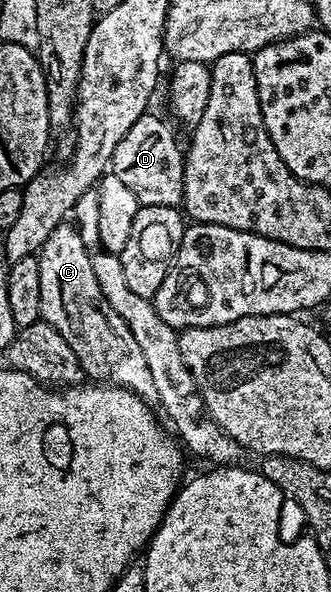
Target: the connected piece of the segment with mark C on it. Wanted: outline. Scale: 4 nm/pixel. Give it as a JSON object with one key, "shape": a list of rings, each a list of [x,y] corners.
{"shape":[[[64,222],[56,226],[56,230],[48,234],[48,242],[44,242],[38,261],[42,319],[60,330],[64,342],[68,342],[76,358],[80,358],[83,373],[91,381],[126,388],[147,402],[157,401],[148,362],[136,338],[132,338],[128,322],[108,306],[104,290],[100,290],[100,282],[96,282],[96,270],[92,270],[91,249],[86,247],[77,223]]]}

